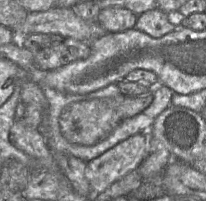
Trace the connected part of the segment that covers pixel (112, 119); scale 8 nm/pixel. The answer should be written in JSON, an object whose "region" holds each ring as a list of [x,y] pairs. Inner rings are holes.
{"region":[[[153,92],[141,96],[94,98],[73,102],[67,105],[59,116],[59,125],[63,137],[72,144],[91,146],[105,139],[123,120],[131,118],[145,110],[153,101]]]}

